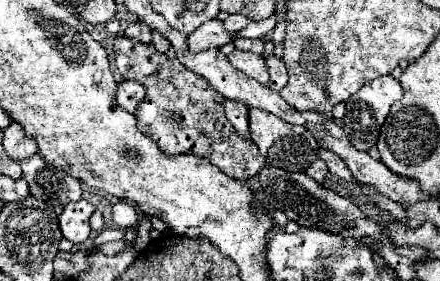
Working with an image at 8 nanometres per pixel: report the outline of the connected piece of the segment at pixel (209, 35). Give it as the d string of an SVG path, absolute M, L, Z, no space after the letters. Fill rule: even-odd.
M209 20L201 24L193 34L189 34L189 50L201 52L207 48L221 48L223 44L233 42L237 32L227 32L221 20Z

